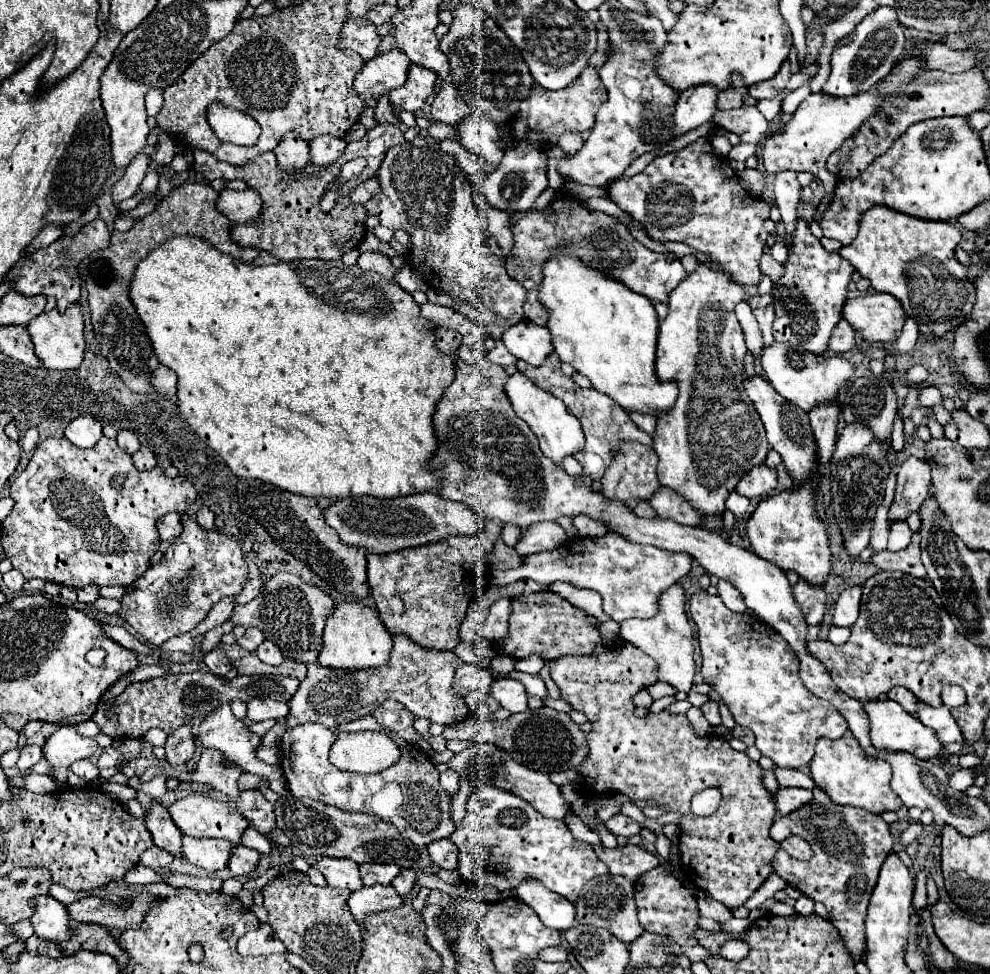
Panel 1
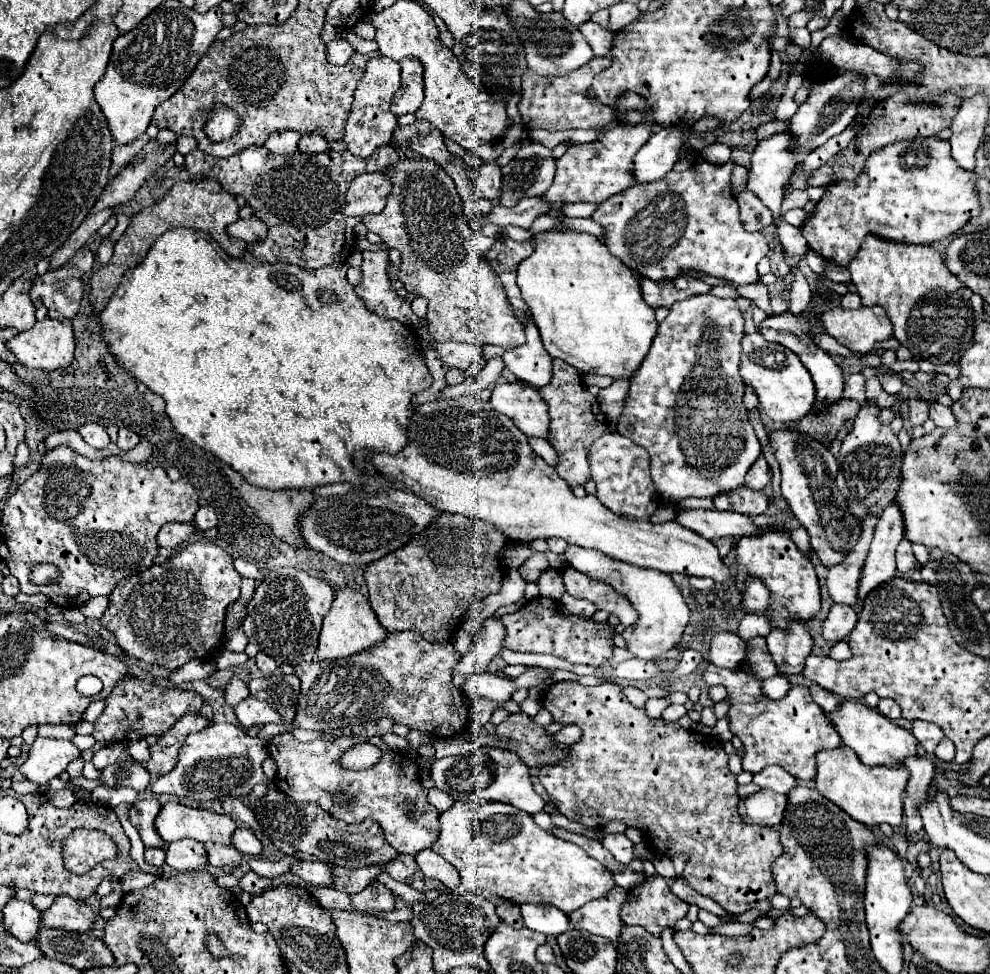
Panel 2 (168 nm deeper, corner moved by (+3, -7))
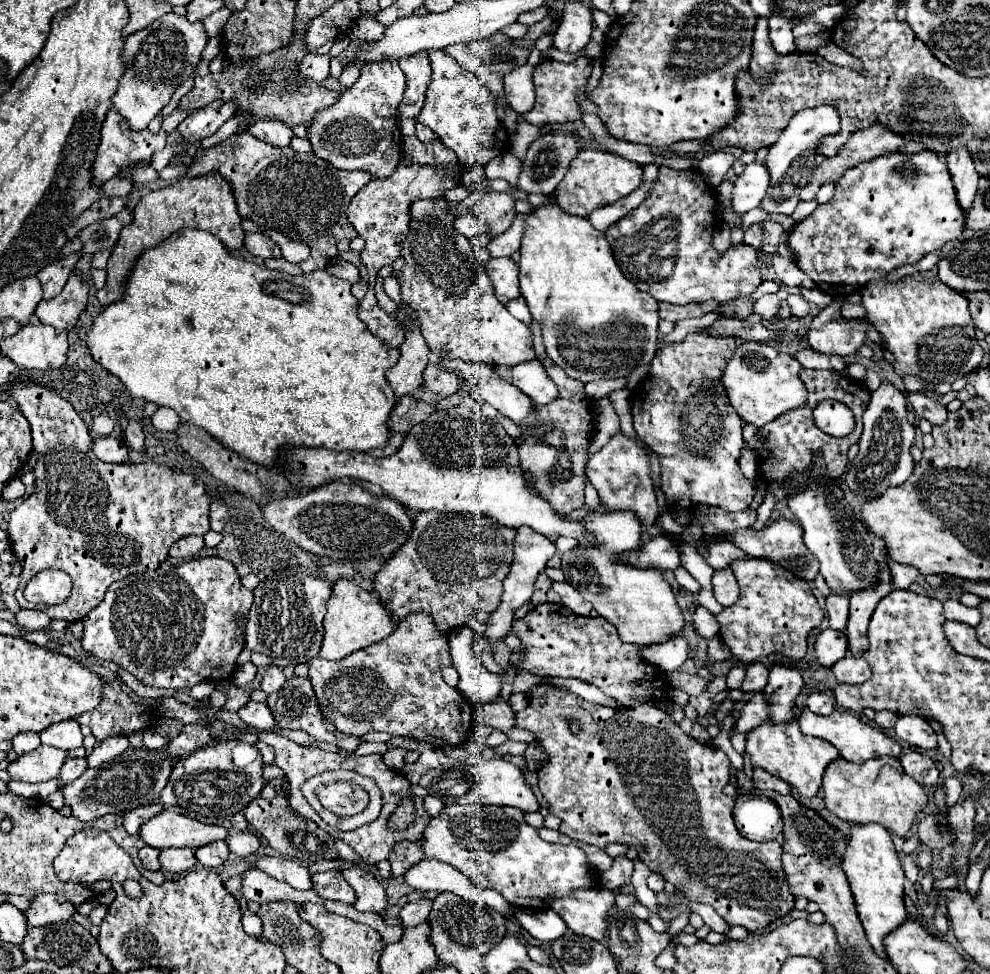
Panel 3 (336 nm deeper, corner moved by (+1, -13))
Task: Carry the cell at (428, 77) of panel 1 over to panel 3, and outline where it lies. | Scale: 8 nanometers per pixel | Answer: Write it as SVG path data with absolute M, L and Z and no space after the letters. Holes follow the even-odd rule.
M418 52L414 56L402 58L400 68L406 76L406 92L398 106L398 112L404 118L416 118L424 106L426 90L430 86L430 76L432 76L430 60L426 52Z

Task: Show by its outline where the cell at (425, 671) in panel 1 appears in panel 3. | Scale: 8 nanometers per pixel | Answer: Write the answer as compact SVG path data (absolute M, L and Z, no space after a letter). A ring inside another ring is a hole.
M416 612L406 616L398 628L382 642L370 644L342 660L322 660L320 656L308 662L310 682L318 700L318 708L326 720L330 720L340 732L364 736L368 732L388 732L392 736L408 736L422 742L428 742L436 748L442 746L460 746L464 744L472 728L472 710L470 704L464 704L464 696L450 688L440 668L452 666L448 638L438 634L434 622L426 612Z

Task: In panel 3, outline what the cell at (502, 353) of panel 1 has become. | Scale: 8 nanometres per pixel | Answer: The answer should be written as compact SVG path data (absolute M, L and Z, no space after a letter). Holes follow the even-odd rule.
M402 396L402 400L396 404L396 408L390 416L388 426L392 432L408 432L410 426L422 422L434 410L436 410L436 406L432 402L416 400L414 396Z

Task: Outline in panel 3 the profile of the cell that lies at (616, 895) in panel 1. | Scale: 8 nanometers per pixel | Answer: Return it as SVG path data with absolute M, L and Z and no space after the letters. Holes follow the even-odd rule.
M594 888L590 892L578 892L578 896L570 896L566 900L554 900L552 910L562 916L566 926L580 936L588 936L592 940L604 942L608 936L608 924L610 924L610 910L616 906L616 892L608 888Z

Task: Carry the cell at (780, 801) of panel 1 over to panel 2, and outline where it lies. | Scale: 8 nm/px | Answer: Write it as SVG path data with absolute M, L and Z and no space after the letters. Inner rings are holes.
M758 790L752 796L740 800L740 818L748 824L756 826L778 826L782 822L782 814L786 808L786 796L776 794L772 790Z

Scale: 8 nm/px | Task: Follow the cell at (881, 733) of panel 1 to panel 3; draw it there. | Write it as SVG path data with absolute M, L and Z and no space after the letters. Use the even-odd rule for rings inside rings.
M802 710L800 712L800 730L804 734L828 740L830 744L834 744L840 750L840 756L846 758L848 762L856 762L856 764L864 764L870 758L878 758L878 756L894 756L898 758L902 754L902 746L896 738L884 734L880 728L870 726L868 722L864 722L862 718L858 718L852 712L846 710L836 710L830 716L818 716L810 710Z

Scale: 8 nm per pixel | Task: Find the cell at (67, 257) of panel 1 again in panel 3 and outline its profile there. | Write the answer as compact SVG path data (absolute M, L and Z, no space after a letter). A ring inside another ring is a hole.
M74 270L58 296L42 300L36 306L36 316L40 318L42 324L50 324L58 328L58 332L62 332L74 328L86 304L88 304L88 284L84 282L82 272Z

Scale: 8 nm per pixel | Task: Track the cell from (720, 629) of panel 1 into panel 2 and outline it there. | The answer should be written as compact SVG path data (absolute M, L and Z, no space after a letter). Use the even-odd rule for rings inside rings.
M710 664L704 672L704 680L710 686L714 684L726 686L730 694L728 696L732 702L732 708L728 712L730 730L744 744L742 768L750 774L756 774L762 768L776 764L798 780L812 780L816 776L816 758L814 758L816 752L838 748L842 744L834 726L824 716L824 710L814 704L804 684L792 684L790 692L782 700L768 700L766 696L762 696L760 680L744 672L744 668L726 670Z

